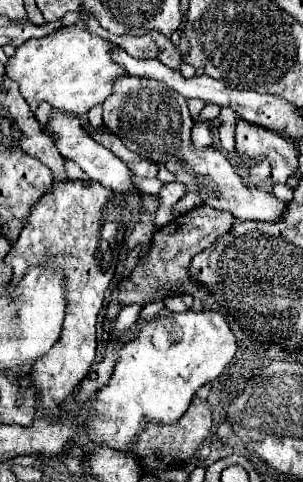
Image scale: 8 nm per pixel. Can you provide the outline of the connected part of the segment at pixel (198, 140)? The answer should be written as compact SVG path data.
M198 116L193 118L193 128L191 131L191 139L196 148L207 147L212 145L212 138L208 124L201 124L198 120Z

